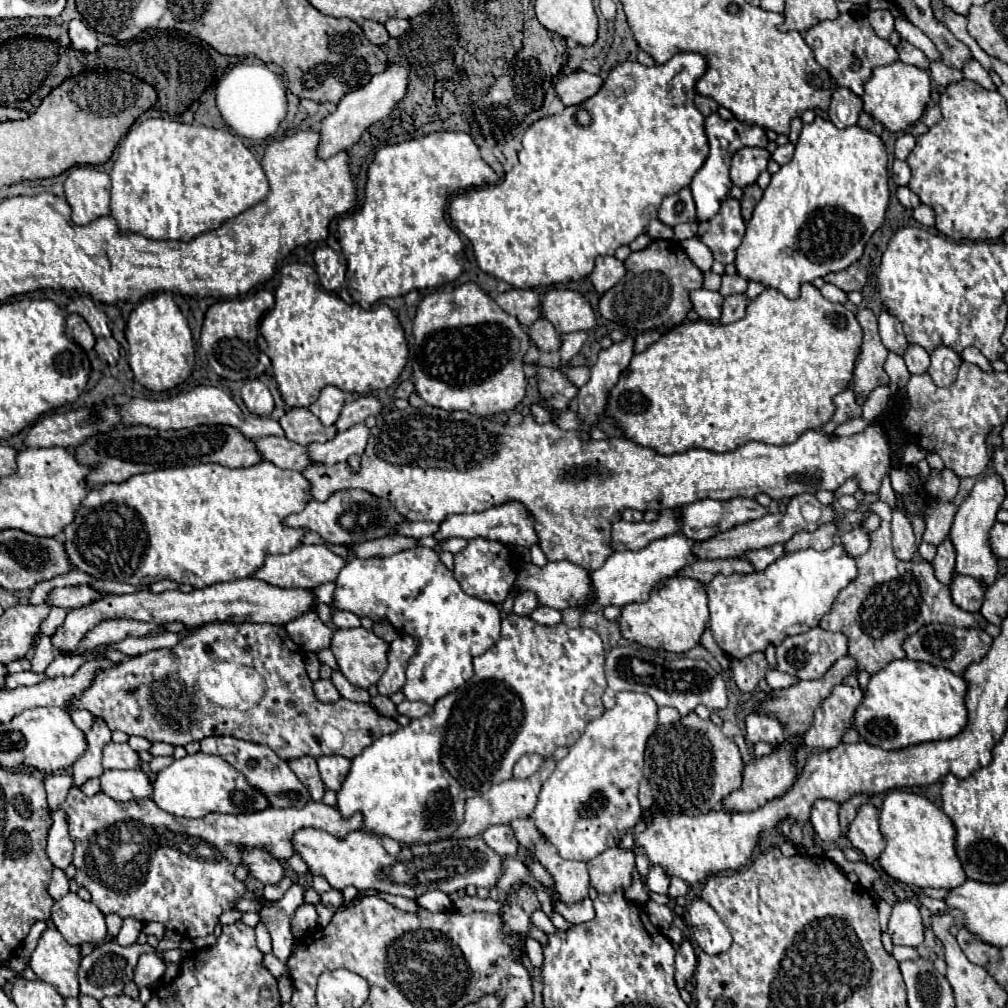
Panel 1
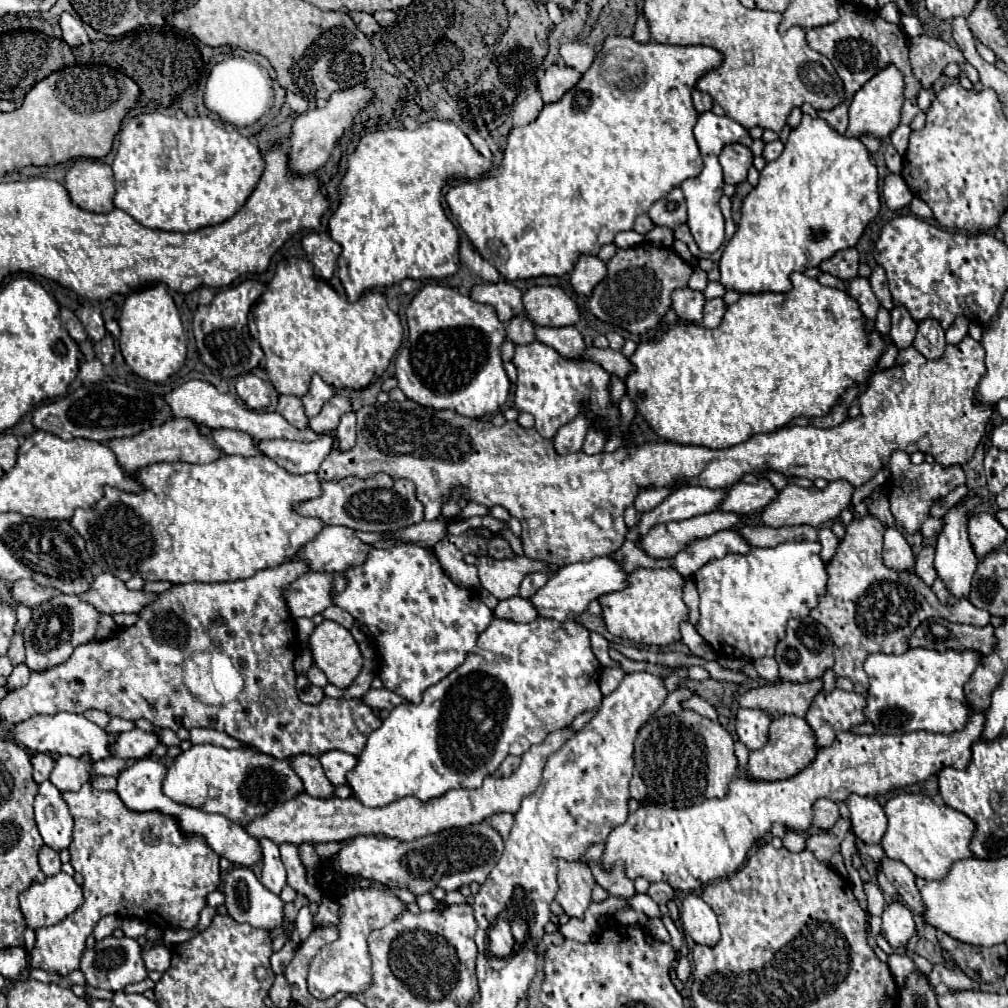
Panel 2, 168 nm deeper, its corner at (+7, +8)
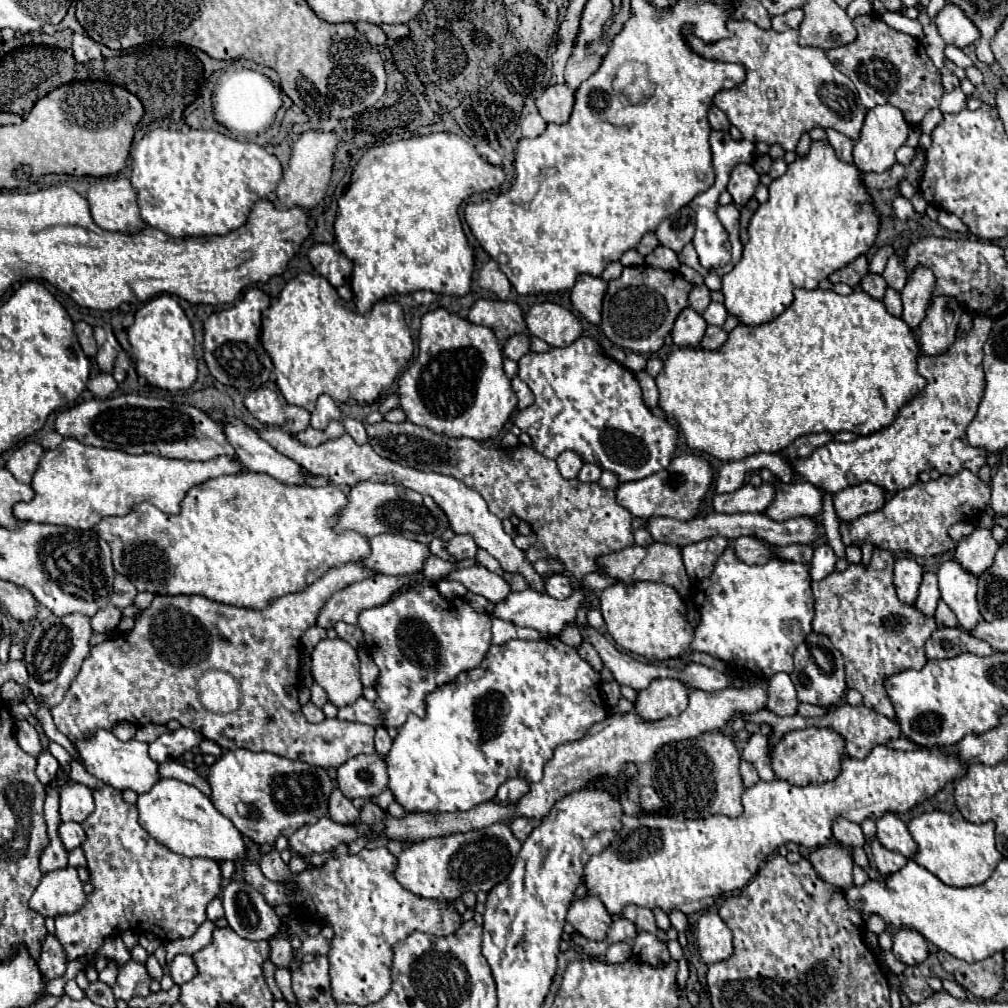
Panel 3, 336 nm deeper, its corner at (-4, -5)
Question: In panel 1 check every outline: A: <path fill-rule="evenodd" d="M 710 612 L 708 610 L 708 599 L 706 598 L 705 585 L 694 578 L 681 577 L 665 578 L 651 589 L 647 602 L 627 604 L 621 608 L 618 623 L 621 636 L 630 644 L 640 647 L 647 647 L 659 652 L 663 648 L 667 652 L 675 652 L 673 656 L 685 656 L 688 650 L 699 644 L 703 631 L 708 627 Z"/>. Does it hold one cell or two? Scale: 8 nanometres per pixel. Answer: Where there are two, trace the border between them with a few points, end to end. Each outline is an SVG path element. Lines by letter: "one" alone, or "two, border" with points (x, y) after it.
A: one

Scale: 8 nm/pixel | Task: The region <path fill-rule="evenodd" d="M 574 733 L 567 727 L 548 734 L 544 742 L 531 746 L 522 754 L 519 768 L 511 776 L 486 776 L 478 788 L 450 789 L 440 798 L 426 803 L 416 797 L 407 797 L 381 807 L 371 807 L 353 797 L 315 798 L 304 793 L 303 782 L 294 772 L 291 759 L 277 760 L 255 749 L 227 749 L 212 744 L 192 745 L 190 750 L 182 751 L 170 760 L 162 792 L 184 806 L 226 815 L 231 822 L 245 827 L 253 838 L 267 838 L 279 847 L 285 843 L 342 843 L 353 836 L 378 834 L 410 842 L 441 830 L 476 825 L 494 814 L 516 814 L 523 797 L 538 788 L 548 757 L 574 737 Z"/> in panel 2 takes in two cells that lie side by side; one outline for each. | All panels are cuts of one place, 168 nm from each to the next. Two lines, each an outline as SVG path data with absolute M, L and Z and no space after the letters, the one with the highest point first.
M569 727L555 730L546 736L541 744L531 746L522 754L518 770L511 776L496 778L494 775L484 777L483 784L473 789L450 789L440 798L433 798L423 803L416 797L401 798L381 807L365 806L357 798L315 798L309 794L298 794L290 801L281 802L261 817L257 817L245 827L253 838L267 838L277 846L290 843L300 845L309 842L312 845L324 842L342 843L343 840L359 835L378 835L395 838L402 842L417 840L429 834L437 834L449 828L463 828L476 825L488 817L498 813L516 814L521 800L538 788L542 772L548 757L563 746L568 739L574 737Z
M200 744L192 745L190 750L182 751L168 762L162 792L176 803L226 815L231 822L247 827L253 819L266 814L277 804L304 793L304 787L294 772L291 759L277 760L255 749Z

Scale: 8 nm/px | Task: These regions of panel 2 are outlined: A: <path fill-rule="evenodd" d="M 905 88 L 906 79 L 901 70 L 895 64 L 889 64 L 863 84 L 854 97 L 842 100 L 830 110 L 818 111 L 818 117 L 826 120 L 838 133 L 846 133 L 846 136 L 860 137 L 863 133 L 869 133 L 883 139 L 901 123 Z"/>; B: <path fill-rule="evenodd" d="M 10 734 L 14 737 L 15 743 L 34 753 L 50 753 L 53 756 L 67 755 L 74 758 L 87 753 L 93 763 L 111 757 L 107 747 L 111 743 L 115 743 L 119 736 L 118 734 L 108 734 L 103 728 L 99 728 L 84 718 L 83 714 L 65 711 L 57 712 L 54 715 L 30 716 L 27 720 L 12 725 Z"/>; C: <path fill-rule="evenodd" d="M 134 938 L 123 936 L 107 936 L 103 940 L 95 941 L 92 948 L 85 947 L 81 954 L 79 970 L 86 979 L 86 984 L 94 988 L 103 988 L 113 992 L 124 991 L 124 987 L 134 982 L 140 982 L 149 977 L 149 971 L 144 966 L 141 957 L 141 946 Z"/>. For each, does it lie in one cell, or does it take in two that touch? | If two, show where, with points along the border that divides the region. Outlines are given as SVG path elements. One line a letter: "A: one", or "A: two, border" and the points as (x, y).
A: two, border (850, 98), (848, 115), (846, 132)
B: one
C: one

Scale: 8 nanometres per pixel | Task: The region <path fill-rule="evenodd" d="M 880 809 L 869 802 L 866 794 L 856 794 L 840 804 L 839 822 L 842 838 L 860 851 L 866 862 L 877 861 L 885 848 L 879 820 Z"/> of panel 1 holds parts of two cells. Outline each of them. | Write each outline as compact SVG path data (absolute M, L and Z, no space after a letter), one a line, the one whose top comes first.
M856 794L856 796L851 797L850 800L840 804L840 811L839 811L839 822L841 827L841 834L842 838L846 837L848 833L849 824L853 822L855 819L855 815L863 804L869 802L869 797L866 794Z
M870 802L859 808L855 819L849 824L848 833L844 838L849 846L860 851L866 862L877 861L885 848L885 837L882 836L879 820L880 809Z

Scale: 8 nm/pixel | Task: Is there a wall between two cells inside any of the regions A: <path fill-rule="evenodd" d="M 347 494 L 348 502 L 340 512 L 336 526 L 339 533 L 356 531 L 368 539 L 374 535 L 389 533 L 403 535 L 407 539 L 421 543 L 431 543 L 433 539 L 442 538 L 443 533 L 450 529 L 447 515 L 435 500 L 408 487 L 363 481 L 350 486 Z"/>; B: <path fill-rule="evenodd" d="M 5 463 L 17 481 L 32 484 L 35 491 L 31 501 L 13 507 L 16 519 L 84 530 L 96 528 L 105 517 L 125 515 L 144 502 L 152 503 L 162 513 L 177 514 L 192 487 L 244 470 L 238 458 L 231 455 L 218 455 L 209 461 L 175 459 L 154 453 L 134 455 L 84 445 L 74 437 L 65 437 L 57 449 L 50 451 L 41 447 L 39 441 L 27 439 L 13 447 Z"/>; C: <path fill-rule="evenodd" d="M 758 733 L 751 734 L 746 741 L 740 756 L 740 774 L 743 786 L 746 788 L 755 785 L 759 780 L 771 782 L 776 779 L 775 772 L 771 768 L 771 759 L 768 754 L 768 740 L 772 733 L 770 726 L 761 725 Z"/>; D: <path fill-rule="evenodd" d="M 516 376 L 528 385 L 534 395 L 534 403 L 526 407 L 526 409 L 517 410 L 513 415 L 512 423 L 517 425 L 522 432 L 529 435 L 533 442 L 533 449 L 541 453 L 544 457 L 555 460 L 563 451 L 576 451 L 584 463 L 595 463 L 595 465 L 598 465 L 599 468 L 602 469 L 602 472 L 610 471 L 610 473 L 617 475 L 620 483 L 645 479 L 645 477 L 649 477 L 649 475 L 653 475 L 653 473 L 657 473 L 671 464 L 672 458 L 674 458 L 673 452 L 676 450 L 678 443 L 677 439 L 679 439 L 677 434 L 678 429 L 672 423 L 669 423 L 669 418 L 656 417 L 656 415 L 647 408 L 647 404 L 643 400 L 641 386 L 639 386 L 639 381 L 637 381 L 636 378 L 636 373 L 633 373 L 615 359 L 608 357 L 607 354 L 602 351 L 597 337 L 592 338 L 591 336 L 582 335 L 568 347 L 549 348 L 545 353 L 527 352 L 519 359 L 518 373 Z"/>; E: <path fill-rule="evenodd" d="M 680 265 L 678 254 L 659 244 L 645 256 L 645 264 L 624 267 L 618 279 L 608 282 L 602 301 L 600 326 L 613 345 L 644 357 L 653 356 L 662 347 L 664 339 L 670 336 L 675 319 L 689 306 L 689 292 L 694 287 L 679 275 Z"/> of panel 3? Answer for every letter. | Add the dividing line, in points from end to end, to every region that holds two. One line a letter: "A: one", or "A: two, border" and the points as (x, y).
A: one
B: two, border (45, 450), (41, 454), (38, 466), (32, 475), (32, 483)
C: two, border (742, 760), (748, 760), (752, 764), (760, 779)
D: one
E: two, border (645, 264), (661, 268), (677, 271)

